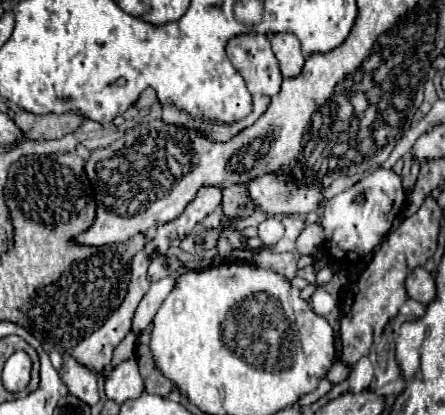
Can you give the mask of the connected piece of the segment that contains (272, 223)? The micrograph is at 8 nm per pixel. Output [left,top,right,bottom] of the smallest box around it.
[258,217,284,249]

